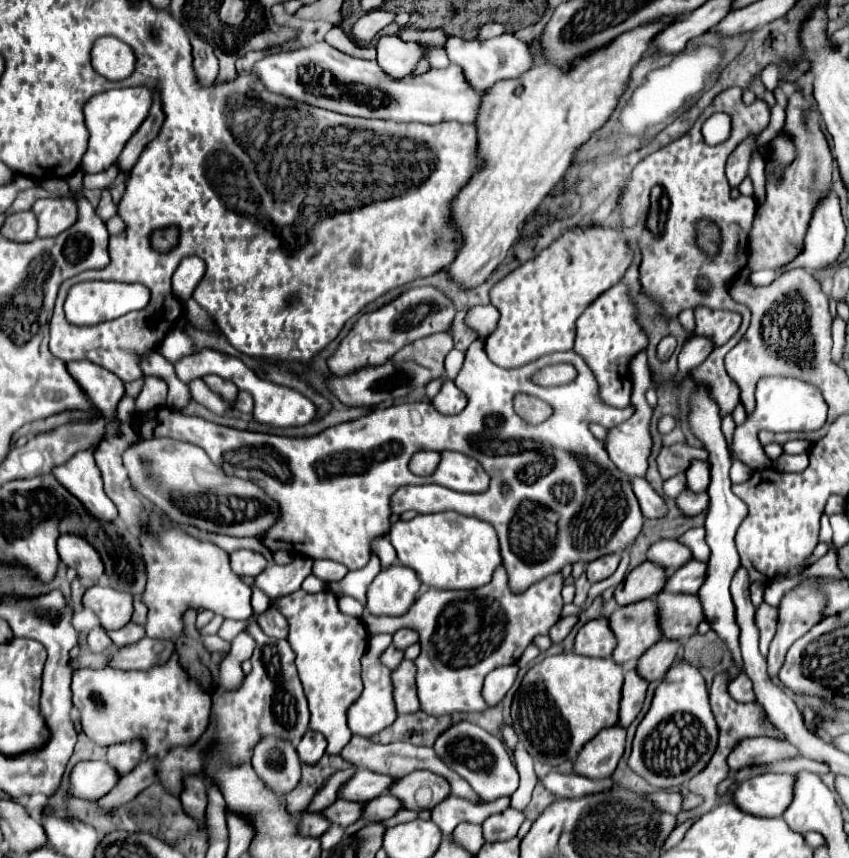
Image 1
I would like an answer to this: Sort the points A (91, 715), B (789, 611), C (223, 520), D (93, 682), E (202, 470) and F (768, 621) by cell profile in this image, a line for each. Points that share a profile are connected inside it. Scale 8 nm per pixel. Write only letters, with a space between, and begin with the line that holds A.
A D
B
C E
F

